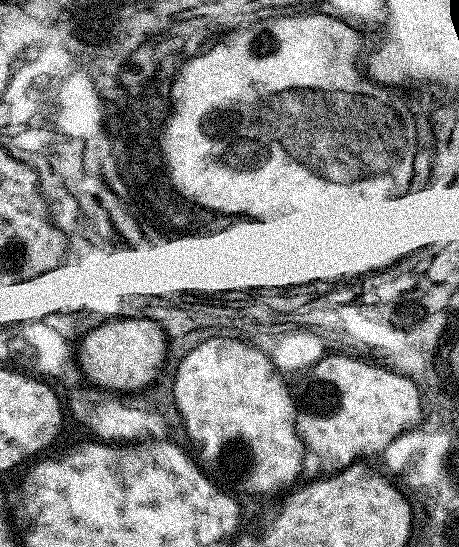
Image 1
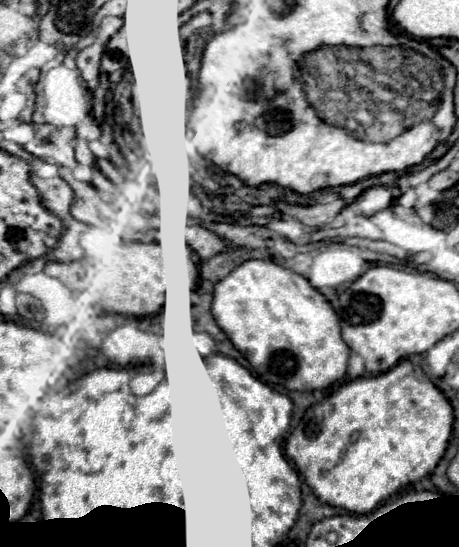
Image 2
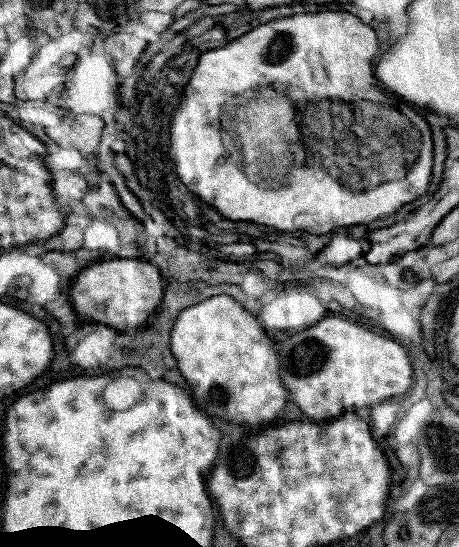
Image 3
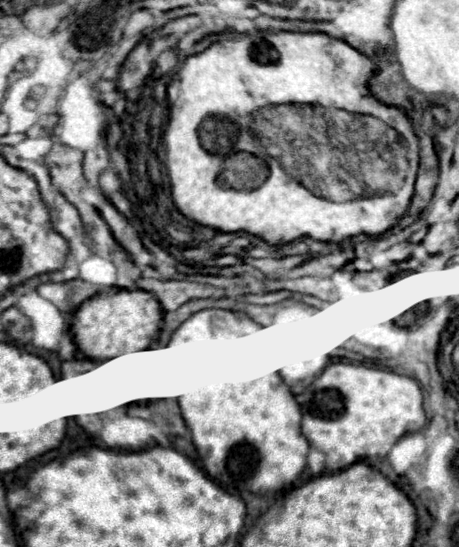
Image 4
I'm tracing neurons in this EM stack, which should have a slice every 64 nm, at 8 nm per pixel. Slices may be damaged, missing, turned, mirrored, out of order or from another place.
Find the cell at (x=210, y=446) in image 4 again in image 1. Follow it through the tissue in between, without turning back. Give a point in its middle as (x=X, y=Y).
(x=239, y=417)

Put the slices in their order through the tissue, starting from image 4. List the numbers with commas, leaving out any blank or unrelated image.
4, 1, 2, 3

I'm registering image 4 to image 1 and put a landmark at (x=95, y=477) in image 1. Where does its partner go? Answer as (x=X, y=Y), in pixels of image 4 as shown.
(x=99, y=481)

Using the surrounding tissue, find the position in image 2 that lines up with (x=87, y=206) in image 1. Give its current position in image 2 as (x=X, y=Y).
(x=84, y=192)

